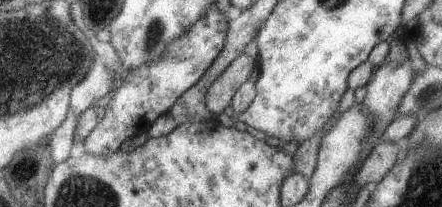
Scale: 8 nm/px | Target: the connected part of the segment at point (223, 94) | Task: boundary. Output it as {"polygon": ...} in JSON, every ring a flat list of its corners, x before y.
{"polygon":[[242,53,216,76,204,96,204,105,212,115,222,113,224,107,231,102,236,89,248,79,256,63,256,59]]}

